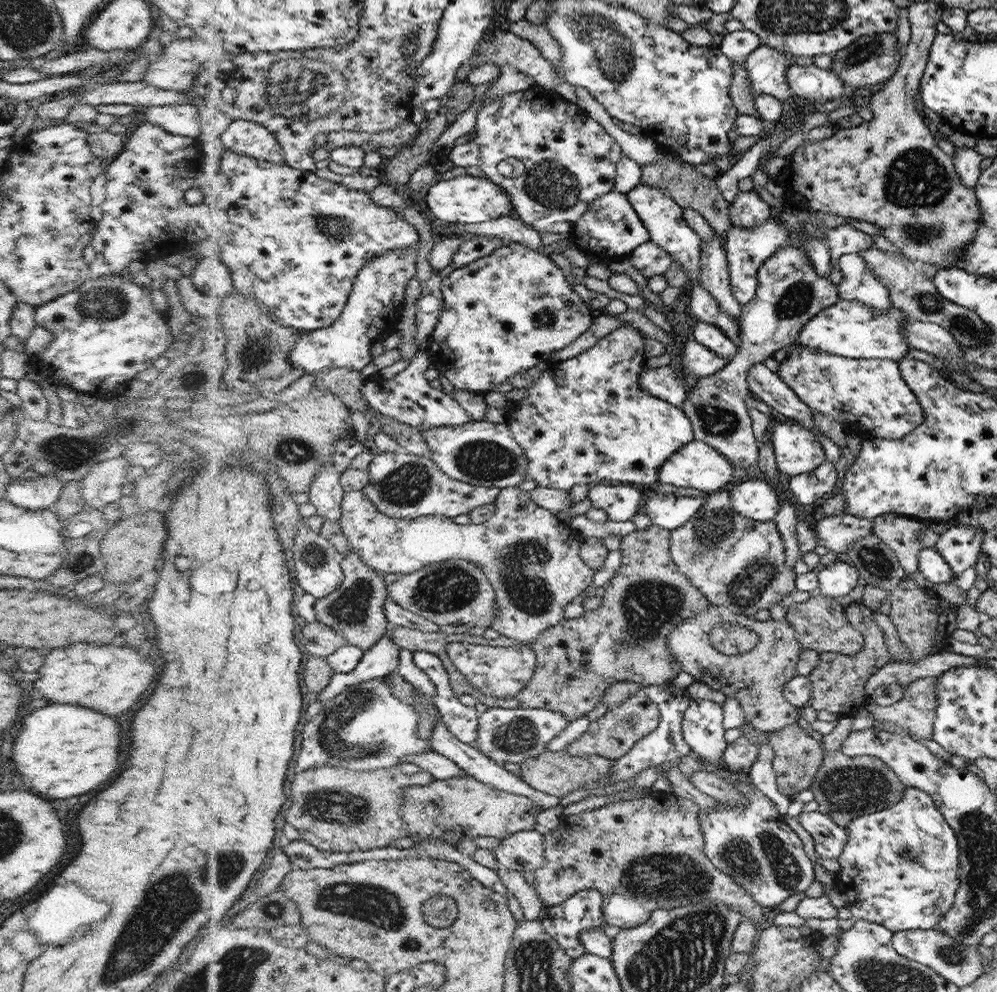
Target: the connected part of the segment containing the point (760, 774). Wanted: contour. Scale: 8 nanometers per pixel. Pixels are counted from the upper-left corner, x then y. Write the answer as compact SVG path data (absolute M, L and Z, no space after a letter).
M760 741L758 754L757 761L752 765L748 776L758 790L764 790L764 794L768 794L768 798L772 798L772 802L780 806L780 814L786 814L792 799L778 792L778 782L773 770L773 747L767 742Z

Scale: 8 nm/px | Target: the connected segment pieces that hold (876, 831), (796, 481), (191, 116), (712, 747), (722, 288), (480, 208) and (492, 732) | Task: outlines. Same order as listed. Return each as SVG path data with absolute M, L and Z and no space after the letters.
M906 787L906 792L900 802L896 802L895 805L889 806L887 809L855 818L855 820L847 826L847 835L848 840L838 858L841 867L838 872L840 874L840 879L837 883L842 886L842 891L848 895L846 907L850 909L853 916L857 920L882 923L884 927L890 928L892 932L937 929L946 916L947 910L950 910L951 906L955 904L955 896L959 890L962 868L959 863L959 837L955 833L955 829L947 822L947 819L943 817L935 800L922 790Z
M825 460L818 469L811 473L790 477L789 490L794 494L795 502L799 502L811 511L836 490L839 479L841 479L841 474L834 462Z
M178 103L164 107L147 107L148 123L161 126L170 134L198 138L201 134L202 110L193 103Z
M693 700L684 714L683 739L691 748L691 756L703 758L714 766L726 766L723 761L724 750L727 746L723 726L723 704L712 700Z
M714 236L708 244L702 244L703 287L719 303L720 310L739 322L742 306L734 299L727 254L723 246L724 238Z
M470 175L436 183L427 195L427 204L437 221L446 224L480 224L514 213L511 199L501 186L486 177L474 178Z
M499 704L479 715L478 740L474 748L488 755L498 764L517 767L523 760L542 754L552 738L560 735L568 726L568 720L544 709L506 709Z

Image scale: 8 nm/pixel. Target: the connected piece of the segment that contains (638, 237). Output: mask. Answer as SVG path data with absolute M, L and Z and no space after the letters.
M613 190L595 201L587 213L575 222L569 241L583 254L594 254L599 262L613 264L615 260L629 257L644 242L651 241L651 236L627 196Z

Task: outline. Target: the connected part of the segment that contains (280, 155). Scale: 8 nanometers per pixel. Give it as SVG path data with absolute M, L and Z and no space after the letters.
M235 119L223 142L226 148L244 156L288 166L286 151L276 133L258 121Z

